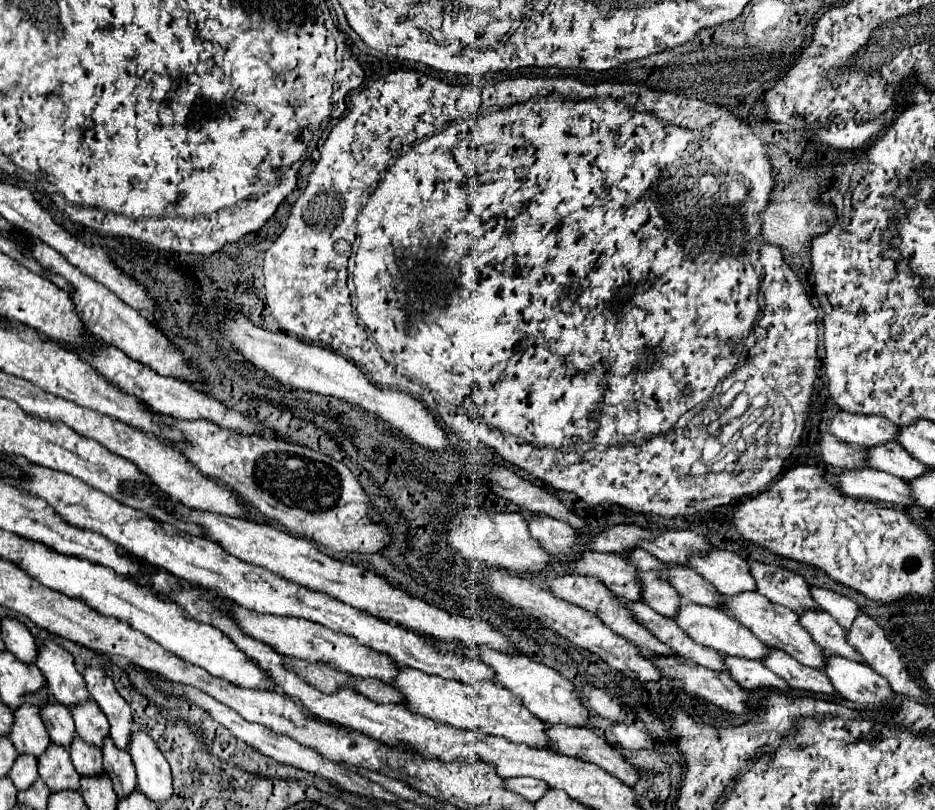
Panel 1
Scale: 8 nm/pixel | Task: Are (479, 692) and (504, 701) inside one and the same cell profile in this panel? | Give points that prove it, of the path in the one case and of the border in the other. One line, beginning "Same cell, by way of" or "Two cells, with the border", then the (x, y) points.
Same cell, by way of (492, 697)

